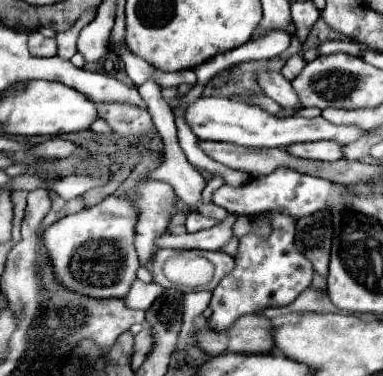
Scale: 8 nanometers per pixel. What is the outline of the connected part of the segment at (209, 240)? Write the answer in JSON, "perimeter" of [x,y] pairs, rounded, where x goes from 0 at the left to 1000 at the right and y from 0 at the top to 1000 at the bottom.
{"perimeter":[[[601,574],[585,590],[574,590],[569,601],[543,606],[543,612],[527,612],[527,617],[507,617],[507,622],[491,622],[486,617],[486,622],[470,622],[470,628],[454,628],[454,622],[439,622],[433,617],[433,622],[413,628],[407,660],[574,665],[606,633],[606,596],[611,596],[611,580]]]}

